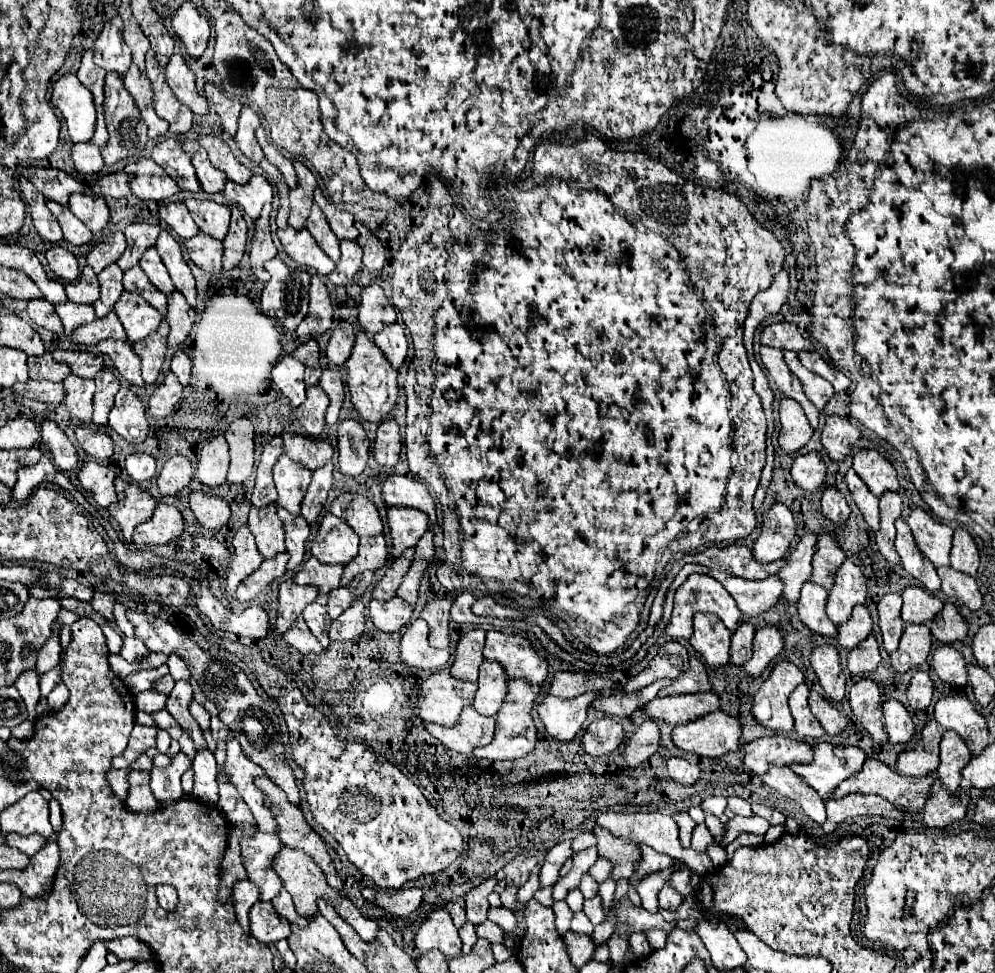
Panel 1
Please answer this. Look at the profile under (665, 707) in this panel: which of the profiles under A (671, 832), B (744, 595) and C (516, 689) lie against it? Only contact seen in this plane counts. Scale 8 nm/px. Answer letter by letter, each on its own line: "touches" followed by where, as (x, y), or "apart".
A: apart
B: apart
C: apart

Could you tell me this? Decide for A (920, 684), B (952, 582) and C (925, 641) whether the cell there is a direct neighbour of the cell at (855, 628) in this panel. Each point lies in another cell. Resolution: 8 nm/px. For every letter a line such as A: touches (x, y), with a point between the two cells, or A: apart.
A: apart
B: apart
C: apart

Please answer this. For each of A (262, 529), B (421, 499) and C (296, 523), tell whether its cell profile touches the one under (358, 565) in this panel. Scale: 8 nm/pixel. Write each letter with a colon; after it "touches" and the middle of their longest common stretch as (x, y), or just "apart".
A: apart
B: apart
C: apart

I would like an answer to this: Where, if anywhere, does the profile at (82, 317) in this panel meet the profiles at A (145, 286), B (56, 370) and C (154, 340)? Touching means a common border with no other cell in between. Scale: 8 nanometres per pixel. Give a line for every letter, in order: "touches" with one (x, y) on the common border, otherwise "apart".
A: apart
B: apart
C: apart

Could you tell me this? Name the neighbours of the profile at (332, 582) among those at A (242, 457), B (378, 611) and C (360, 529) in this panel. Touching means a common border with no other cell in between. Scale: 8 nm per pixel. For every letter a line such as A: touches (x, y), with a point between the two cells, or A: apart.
A: apart
B: apart
C: apart

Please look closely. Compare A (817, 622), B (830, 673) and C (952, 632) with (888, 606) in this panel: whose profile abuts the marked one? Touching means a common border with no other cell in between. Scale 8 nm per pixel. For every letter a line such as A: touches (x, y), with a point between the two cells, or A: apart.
A: apart
B: apart
C: apart

